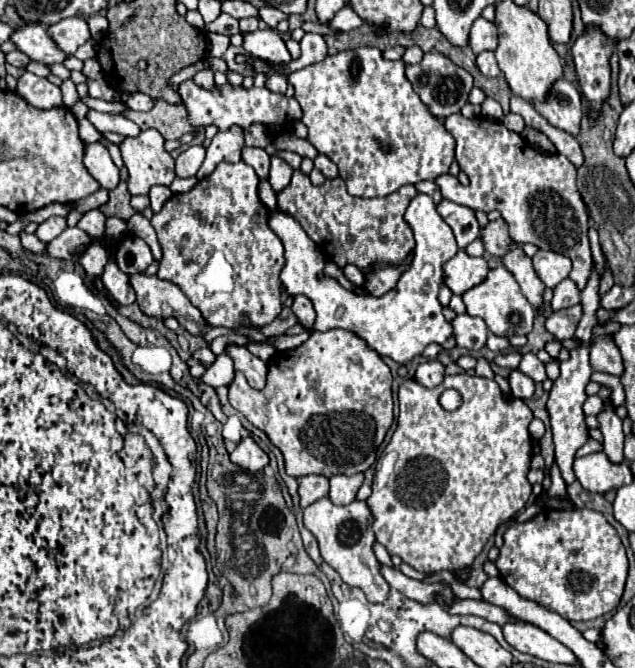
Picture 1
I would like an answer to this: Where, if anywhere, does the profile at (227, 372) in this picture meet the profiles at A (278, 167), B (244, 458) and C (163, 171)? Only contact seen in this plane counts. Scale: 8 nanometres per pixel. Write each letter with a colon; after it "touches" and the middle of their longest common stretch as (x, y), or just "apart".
A: apart
B: apart
C: apart

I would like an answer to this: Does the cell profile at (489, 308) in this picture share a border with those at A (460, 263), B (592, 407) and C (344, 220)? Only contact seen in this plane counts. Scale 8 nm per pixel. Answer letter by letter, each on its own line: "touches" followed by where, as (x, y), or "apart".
A: touches (479, 282)
B: apart
C: apart

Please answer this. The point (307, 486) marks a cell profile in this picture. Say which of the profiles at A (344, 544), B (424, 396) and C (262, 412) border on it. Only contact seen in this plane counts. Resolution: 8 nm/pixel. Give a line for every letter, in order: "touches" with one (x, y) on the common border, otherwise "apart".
A: touches (314, 501)
B: apart
C: touches (314, 473)

